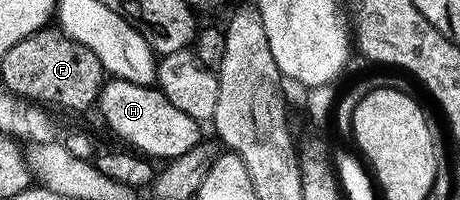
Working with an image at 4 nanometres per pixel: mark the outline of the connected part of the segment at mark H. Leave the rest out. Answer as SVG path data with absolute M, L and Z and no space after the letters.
M109 78L101 88L96 107L118 136L130 141L138 153L156 161L169 161L181 157L202 140L201 124L177 108L162 105L161 94L153 86Z

